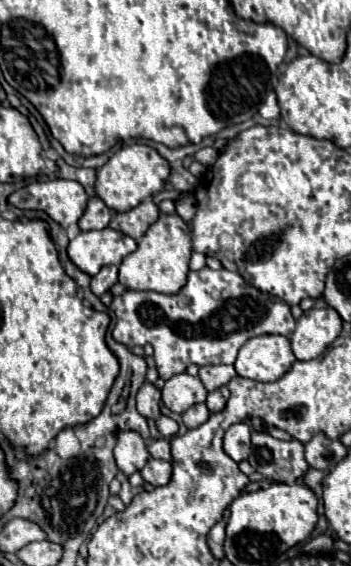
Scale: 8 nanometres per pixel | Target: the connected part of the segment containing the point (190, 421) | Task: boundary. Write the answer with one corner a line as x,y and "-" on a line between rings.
197,403
197,405
193,405
191,409
187,409
187,411
183,413
183,423
185,423
187,429
199,427
199,425
203,425
207,419
209,419
209,409
205,407
205,403

